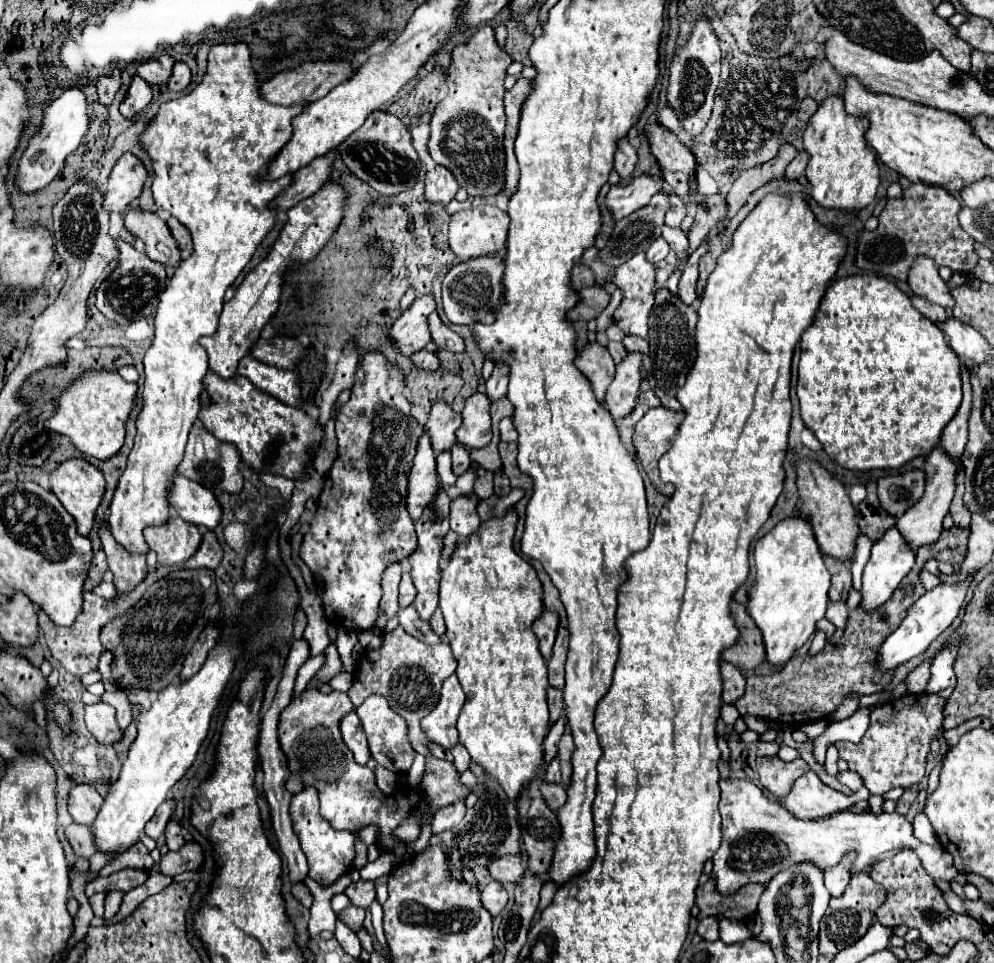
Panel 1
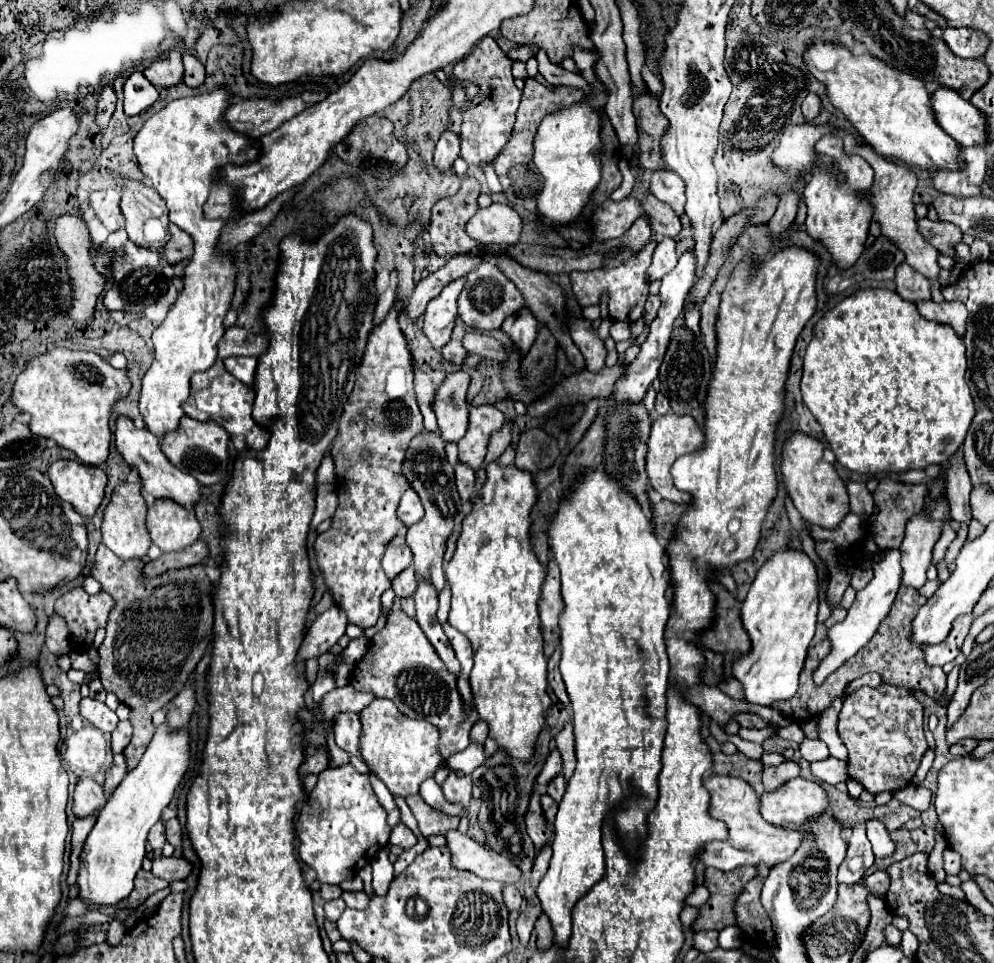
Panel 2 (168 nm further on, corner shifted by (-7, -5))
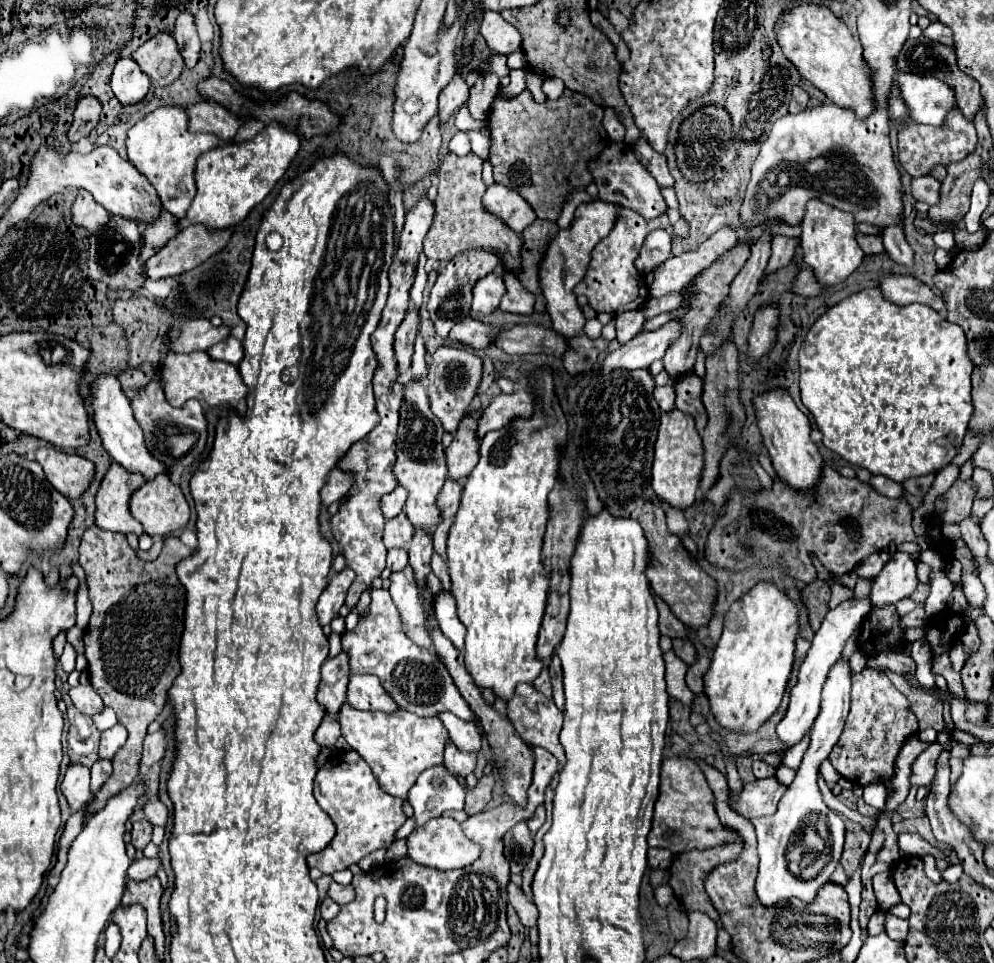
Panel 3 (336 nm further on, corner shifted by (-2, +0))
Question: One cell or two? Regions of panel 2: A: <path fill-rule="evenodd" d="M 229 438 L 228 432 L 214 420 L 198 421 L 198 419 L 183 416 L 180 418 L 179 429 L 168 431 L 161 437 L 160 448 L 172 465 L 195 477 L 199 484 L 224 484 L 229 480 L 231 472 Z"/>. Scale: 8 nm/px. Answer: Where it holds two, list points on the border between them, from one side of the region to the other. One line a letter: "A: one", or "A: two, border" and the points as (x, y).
A: one

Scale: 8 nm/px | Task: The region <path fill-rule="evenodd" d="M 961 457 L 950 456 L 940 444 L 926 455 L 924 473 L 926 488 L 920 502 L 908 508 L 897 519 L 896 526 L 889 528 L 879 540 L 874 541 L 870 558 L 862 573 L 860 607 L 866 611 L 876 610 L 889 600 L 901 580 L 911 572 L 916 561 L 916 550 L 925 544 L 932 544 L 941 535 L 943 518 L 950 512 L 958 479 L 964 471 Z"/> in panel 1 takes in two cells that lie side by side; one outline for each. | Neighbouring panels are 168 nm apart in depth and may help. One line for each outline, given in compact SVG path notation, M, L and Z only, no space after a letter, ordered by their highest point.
M940 444L933 447L933 451L926 455L924 473L926 476L926 488L920 502L908 508L897 519L896 527L905 536L913 551L925 544L932 544L941 535L943 518L950 512L950 507L956 490L958 479L962 478L964 471L961 457L950 456Z
M896 526L889 528L879 540L874 541L870 551L870 558L862 573L862 587L860 590L860 607L866 611L876 610L889 600L893 591L897 589L901 580L911 572L916 561L916 551L913 551Z

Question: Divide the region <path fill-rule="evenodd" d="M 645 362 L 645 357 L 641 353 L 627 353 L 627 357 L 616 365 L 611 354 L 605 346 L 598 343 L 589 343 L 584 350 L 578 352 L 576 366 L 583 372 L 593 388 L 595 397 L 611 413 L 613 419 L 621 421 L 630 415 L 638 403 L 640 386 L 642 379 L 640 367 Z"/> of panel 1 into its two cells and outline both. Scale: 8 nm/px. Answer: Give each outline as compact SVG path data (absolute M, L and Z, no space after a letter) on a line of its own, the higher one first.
M599 342L589 343L584 350L578 352L576 366L589 379L595 397L604 405L605 396L616 373L616 364L607 348Z
M627 353L627 357L616 365L613 382L605 396L604 407L611 413L613 419L621 421L630 415L638 403L642 379L640 367L645 362L641 353Z

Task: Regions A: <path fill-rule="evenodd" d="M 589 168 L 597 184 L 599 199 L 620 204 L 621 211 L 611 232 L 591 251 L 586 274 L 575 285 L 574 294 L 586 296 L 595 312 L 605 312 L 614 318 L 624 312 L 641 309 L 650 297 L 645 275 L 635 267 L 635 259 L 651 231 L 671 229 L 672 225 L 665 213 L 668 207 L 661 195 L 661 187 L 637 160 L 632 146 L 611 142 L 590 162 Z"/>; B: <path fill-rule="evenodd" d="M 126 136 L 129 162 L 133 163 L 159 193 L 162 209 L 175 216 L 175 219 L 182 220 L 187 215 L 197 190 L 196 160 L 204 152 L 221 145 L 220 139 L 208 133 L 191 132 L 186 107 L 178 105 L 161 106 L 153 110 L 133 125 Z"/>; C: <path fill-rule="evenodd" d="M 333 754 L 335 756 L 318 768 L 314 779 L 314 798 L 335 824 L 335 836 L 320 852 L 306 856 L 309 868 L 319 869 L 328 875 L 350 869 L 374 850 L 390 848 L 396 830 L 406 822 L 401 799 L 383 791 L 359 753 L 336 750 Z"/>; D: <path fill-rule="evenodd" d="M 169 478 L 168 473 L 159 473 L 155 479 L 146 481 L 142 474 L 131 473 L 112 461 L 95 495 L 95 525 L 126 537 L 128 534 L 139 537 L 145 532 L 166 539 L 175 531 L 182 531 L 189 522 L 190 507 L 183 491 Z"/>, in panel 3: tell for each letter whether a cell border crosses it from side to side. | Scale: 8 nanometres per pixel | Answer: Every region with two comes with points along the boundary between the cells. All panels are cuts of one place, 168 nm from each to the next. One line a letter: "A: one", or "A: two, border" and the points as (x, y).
A: two, border (621, 208), (628, 207), (645, 219), (665, 214)
B: one
C: one
D: two, border (146, 481), (130, 497), (128, 503), (131, 515), (141, 524), (144, 531)

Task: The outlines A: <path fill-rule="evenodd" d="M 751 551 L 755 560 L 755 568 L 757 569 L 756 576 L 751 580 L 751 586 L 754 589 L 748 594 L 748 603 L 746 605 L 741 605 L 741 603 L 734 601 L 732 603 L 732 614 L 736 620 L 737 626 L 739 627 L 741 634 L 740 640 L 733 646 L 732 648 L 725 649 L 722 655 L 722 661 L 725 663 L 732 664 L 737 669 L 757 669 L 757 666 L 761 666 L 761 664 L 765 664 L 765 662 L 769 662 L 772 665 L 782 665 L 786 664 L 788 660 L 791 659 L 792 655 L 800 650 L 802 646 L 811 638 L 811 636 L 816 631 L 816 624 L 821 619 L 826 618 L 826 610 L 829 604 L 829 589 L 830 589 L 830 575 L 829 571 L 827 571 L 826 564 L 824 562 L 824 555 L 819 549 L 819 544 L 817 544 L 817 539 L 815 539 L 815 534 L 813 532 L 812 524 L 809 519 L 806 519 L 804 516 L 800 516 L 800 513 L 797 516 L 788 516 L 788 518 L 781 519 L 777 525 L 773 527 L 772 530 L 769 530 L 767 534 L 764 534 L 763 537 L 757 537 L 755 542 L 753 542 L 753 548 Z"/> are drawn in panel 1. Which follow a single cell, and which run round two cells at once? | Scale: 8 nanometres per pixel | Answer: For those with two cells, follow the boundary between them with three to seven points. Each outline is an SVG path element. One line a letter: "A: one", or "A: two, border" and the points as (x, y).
A: two, border (746, 605), (748, 614), (761, 632), (767, 660)

